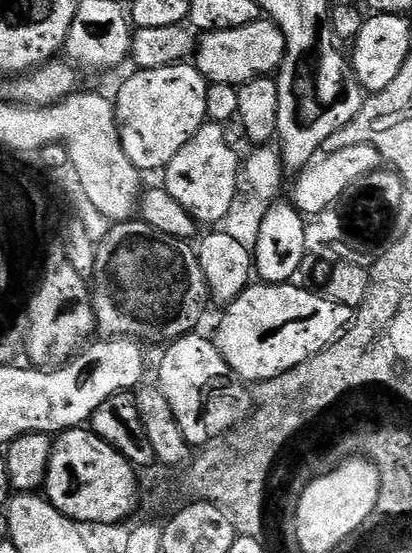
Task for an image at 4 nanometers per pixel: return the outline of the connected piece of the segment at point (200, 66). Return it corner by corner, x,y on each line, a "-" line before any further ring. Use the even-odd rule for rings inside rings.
262,18
251,22
251,26
204,33
195,53
195,67
210,84
240,86
260,76
273,76
280,69
284,57
285,35
281,33
281,27
268,18

